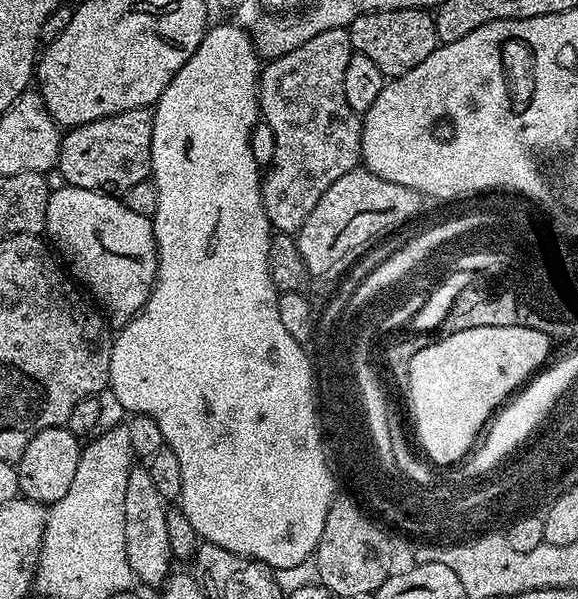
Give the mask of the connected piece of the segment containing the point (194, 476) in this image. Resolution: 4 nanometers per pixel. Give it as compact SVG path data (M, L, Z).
M220 23L217 27L215 24L204 32L198 49L186 61L186 65L178 69L170 85L154 104L150 181L158 193L156 213L151 216L156 238L156 281L152 284L152 292L144 308L127 320L121 326L124 328L113 338L108 382L110 391L116 394L117 401L128 413L148 415L158 421L158 429L162 429L165 444L174 457L178 457L178 465L182 465L182 493L178 506L182 513L186 513L190 525L194 525L201 540L222 545L222 549L230 549L230 553L245 555L262 561L267 567L279 569L300 567L307 559L309 562L315 556L322 529L326 525L326 515L334 498L334 471L322 464L320 447L316 443L316 427L312 427L312 395L308 395L308 389L314 383L314 363L305 344L294 341L294 337L290 337L290 333L286 333L286 328L282 326L282 317L278 317L280 295L272 284L268 268L274 228L264 212L260 192L262 167L256 163L250 147L251 133L260 115L258 88L261 70L262 63L248 31L232 23Z

